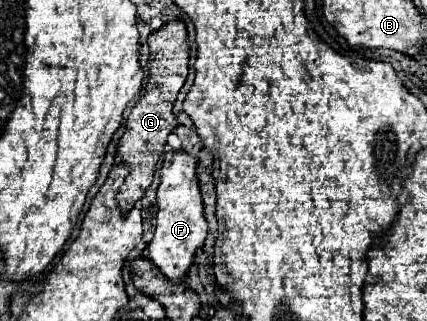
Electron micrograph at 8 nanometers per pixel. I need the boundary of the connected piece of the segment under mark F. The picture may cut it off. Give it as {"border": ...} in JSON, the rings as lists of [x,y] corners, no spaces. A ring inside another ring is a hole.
{"border":[[[168,151],[160,169],[160,185],[156,191],[156,231],[148,243],[148,259],[170,279],[172,283],[182,283],[196,249],[204,243],[208,233],[208,223],[204,217],[204,203],[196,179],[196,157],[184,151]]]}

